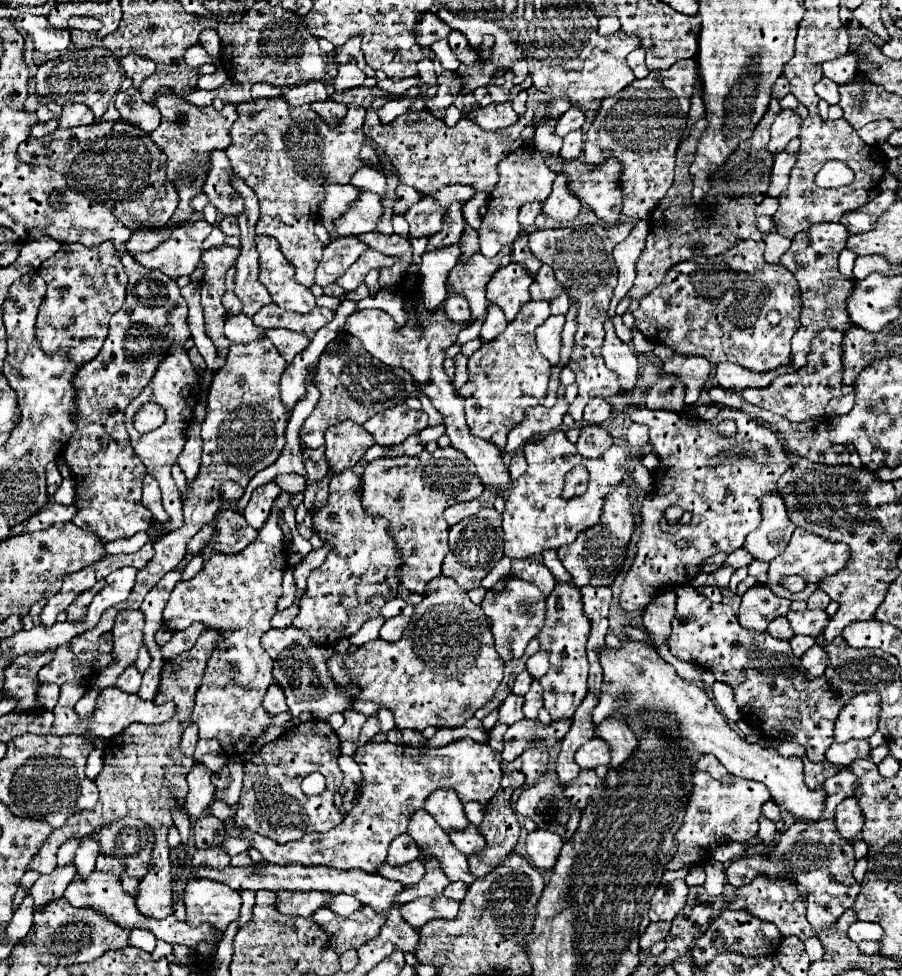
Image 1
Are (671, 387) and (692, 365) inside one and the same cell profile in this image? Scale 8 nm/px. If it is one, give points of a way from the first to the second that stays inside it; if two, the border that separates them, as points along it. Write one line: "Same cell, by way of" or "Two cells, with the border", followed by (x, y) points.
Two cells, with the border (663, 375), (673, 375), (681, 379), (681, 382), (683, 382), (683, 384), (685, 385), (686, 405)

